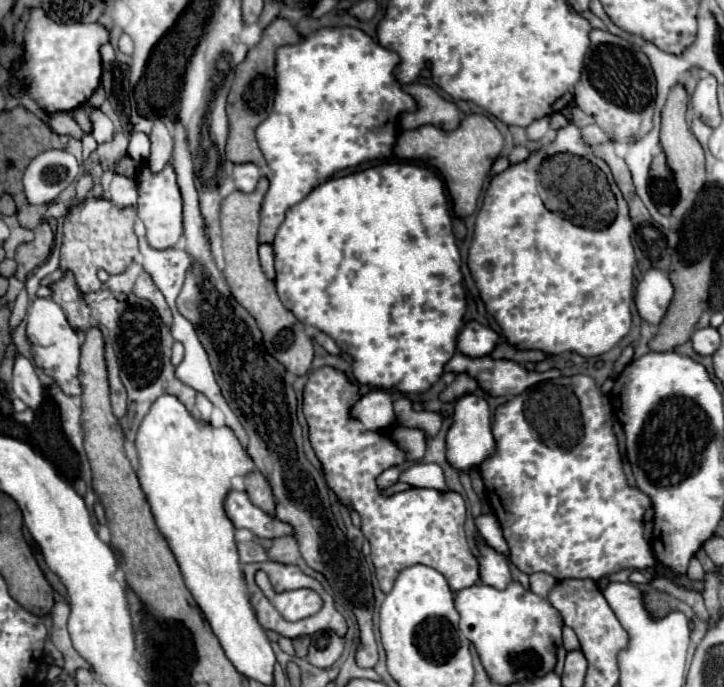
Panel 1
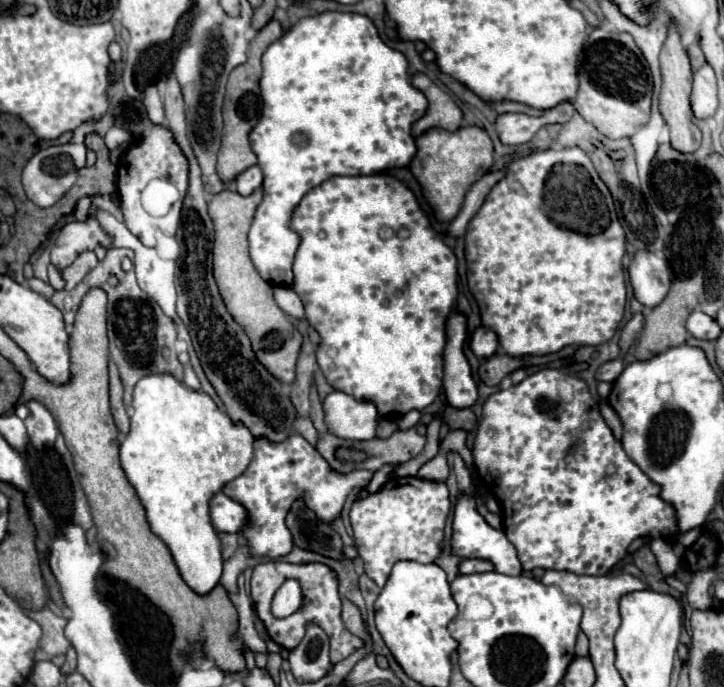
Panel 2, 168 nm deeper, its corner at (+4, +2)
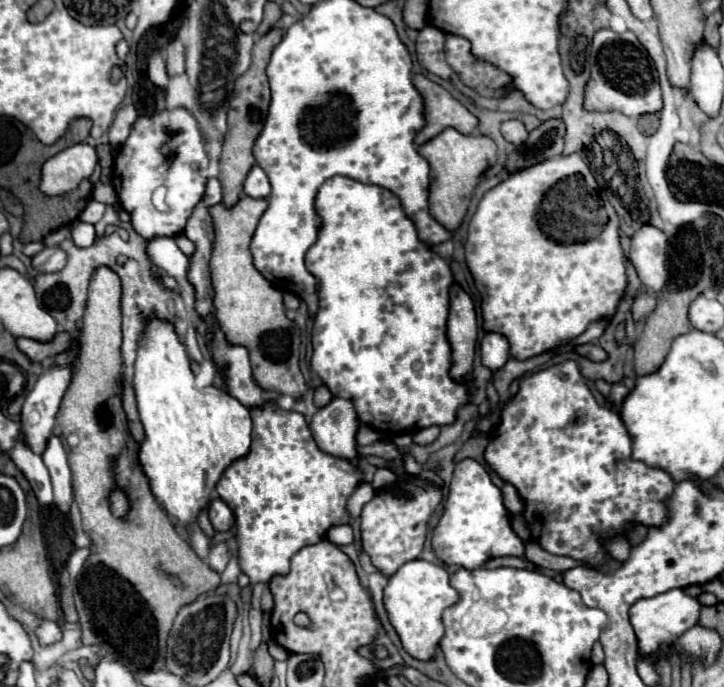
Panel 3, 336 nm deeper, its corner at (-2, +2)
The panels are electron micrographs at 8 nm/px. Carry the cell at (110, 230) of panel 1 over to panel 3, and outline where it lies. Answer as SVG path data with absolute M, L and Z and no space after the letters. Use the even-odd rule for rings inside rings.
M46 247L42 249L38 255L32 257L32 265L34 269L38 269L40 273L54 273L64 269L68 263L68 255L64 249L60 247Z

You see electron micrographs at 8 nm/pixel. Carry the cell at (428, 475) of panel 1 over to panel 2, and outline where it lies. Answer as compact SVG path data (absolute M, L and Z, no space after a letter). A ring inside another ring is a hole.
M384 465L380 471L376 471L376 473L374 473L372 481L370 481L370 483L364 487L364 491L366 491L366 493L376 493L376 491L378 491L378 489L380 489L380 487L386 483L388 473L390 473L390 471L394 471L394 469L396 469L394 465Z

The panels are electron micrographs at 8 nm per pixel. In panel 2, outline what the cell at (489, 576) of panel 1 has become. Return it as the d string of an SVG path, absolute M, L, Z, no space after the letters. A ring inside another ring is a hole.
M460 493L456 505L454 505L454 515L452 515L452 553L459 556L461 559L478 558L488 559L494 563L498 573L506 573L506 575L520 575L524 569L518 561L516 555L516 547L508 541L504 531L498 531L494 527L490 527L486 523L486 519L478 513L476 509L476 499L474 495L466 495Z

